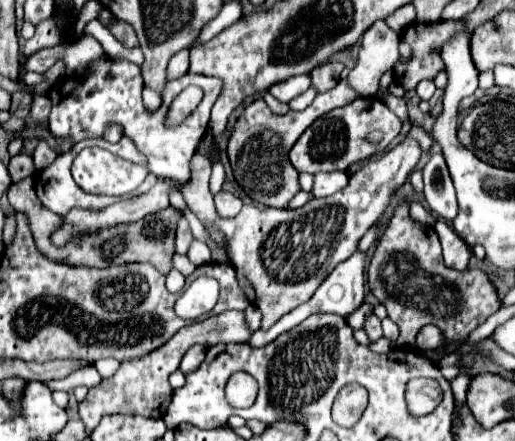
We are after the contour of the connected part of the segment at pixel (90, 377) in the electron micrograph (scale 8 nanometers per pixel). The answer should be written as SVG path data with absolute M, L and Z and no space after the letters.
M91 364L91 366L85 366L81 372L73 372L69 374L65 380L52 380L43 382L51 391L65 391L69 392L77 388L77 386L87 386L91 388L93 384L101 384L101 374L97 372L97 368Z

